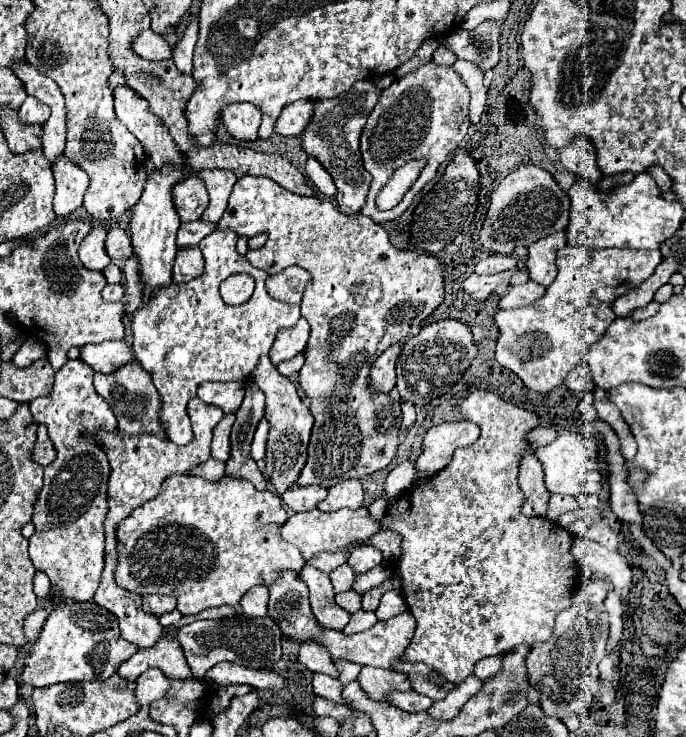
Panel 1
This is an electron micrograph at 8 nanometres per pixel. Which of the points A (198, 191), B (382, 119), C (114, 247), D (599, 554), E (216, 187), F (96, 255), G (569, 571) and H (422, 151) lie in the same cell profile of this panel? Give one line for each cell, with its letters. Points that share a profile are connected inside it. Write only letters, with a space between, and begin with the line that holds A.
A
B H
C
D
E
F
G

